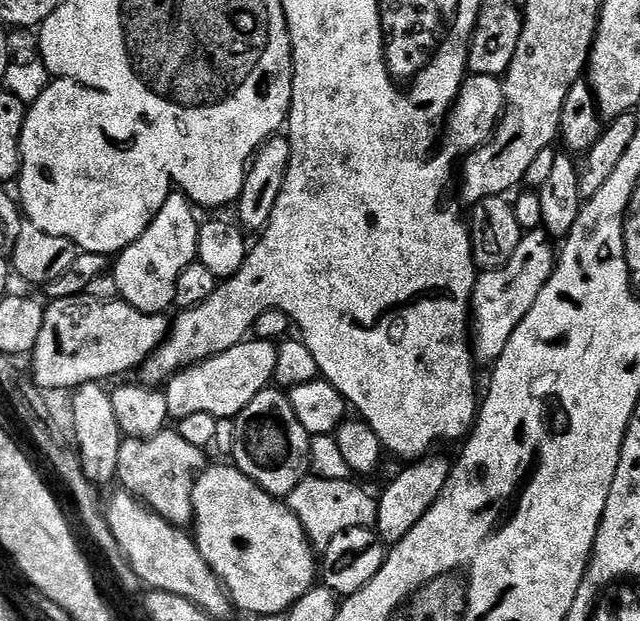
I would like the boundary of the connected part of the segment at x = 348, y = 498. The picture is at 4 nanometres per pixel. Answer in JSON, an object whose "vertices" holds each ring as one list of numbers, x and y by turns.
{"vertices":[[310,475,303,478,297,488,287,495,287,506,301,520,302,528,316,553,324,553,333,538,345,530,375,526,378,501,373,494,371,496,354,482,352,479,325,480]]}

